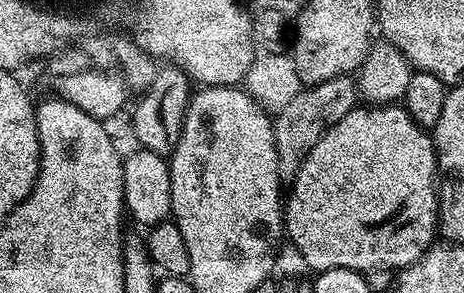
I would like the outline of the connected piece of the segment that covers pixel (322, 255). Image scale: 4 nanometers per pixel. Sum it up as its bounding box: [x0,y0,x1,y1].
[285,103,439,274]

